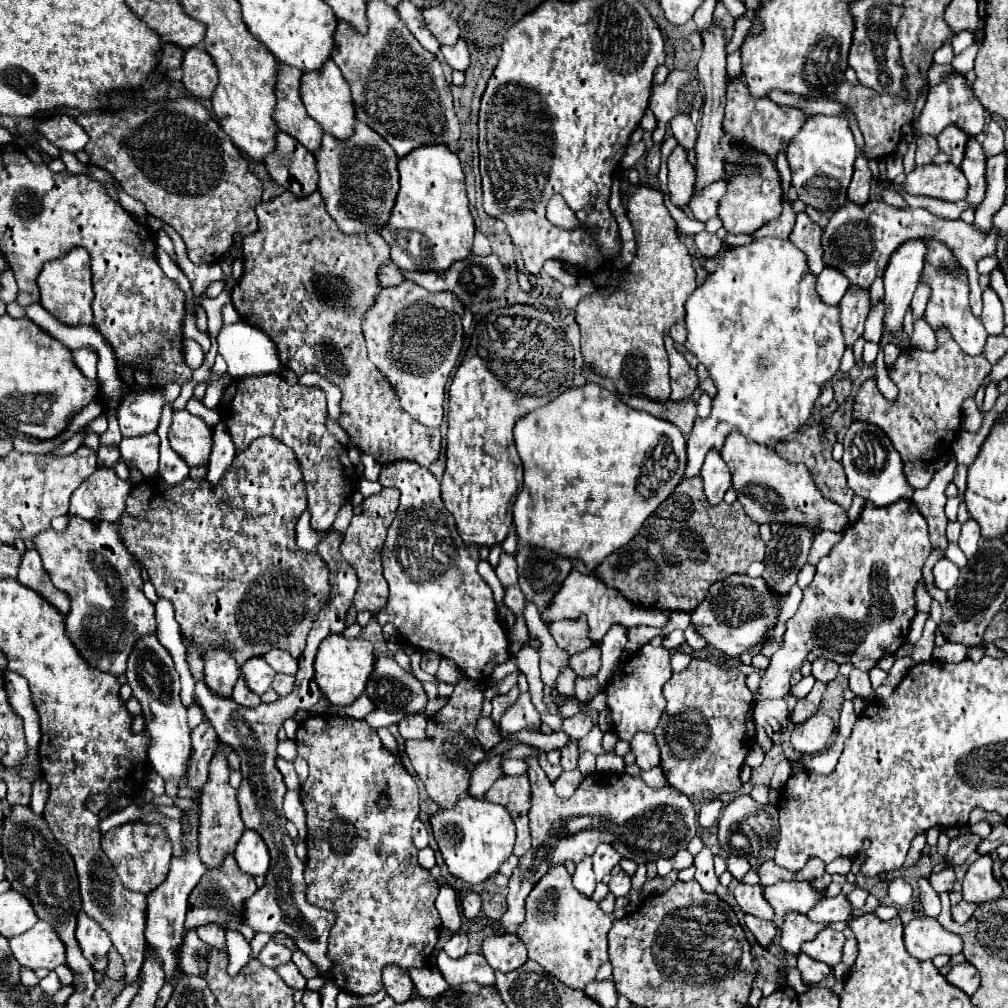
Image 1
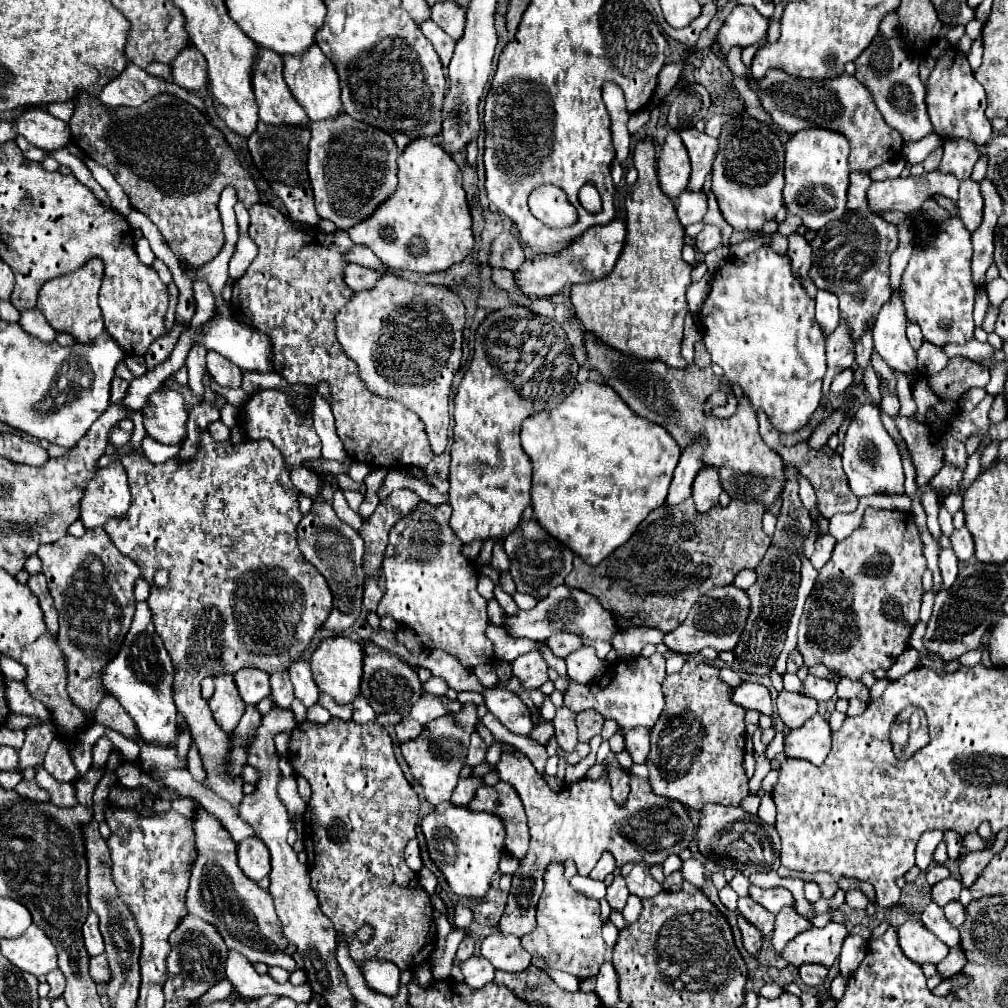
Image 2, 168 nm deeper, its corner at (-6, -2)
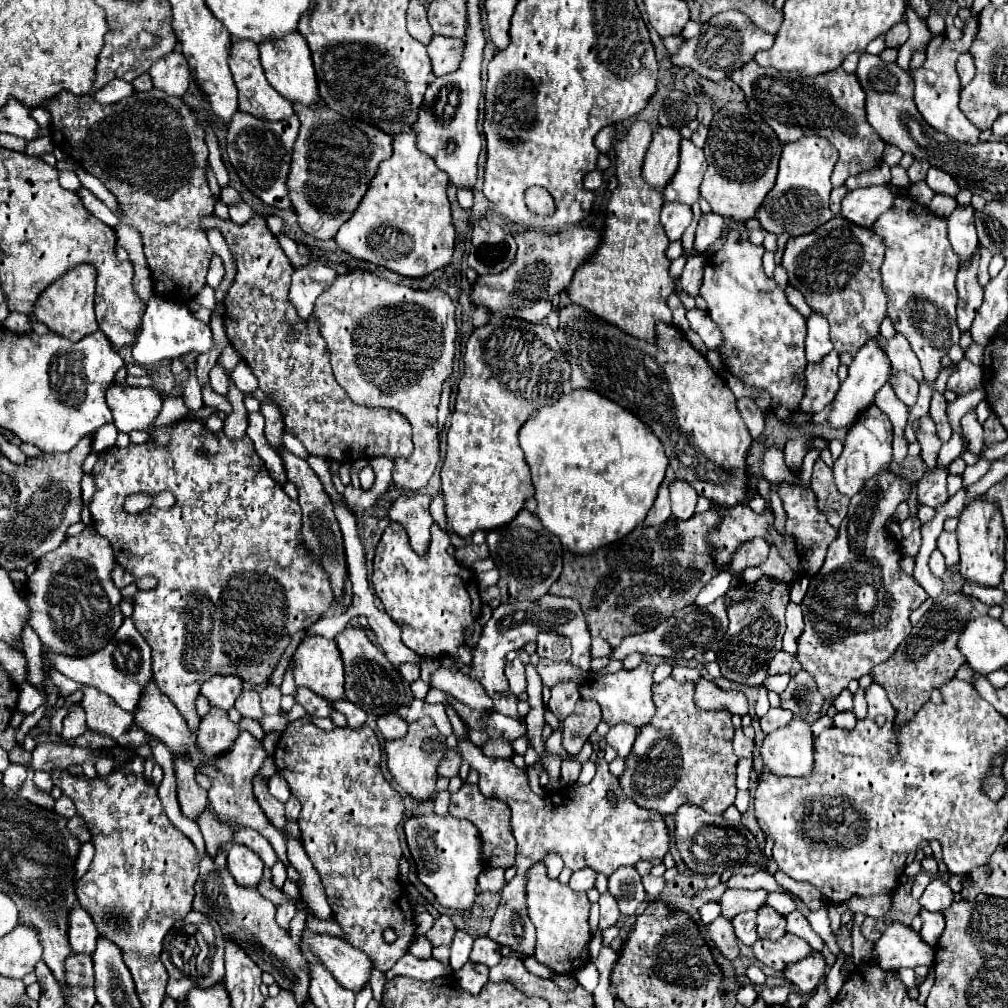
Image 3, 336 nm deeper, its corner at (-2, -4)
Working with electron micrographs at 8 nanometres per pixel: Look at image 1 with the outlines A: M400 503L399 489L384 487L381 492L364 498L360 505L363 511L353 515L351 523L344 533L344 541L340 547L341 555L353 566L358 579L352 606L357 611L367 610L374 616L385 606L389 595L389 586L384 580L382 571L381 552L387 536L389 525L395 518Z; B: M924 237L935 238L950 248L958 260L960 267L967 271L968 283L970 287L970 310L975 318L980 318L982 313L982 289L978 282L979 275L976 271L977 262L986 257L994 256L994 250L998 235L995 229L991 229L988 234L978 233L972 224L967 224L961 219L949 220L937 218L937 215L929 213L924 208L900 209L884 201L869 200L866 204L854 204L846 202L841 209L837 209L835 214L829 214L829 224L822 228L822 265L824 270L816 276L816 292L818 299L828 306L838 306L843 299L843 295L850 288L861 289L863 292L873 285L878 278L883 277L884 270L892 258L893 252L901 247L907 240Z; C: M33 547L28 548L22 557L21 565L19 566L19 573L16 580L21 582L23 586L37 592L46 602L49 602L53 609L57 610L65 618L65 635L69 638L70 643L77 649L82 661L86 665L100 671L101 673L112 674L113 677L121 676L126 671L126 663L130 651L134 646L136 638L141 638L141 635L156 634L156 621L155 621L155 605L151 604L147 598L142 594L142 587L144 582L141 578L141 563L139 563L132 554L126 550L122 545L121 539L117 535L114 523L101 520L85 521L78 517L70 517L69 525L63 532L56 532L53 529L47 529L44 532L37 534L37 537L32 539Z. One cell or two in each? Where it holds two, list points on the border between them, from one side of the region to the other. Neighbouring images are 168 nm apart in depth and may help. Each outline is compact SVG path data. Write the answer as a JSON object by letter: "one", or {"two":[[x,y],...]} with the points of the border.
{"A":"one","B":{"two":[[825,268],[835,268],[841,272],[851,287]]},"C":{"two":[[33,547],[49,580],[68,598],[69,607],[65,616]]}}

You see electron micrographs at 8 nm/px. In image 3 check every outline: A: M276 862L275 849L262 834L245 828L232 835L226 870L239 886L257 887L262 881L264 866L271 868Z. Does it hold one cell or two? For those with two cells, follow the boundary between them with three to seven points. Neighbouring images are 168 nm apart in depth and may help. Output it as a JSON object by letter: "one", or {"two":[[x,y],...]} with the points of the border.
{"A":{"two":[[232,843],[238,842],[246,845],[264,865]]}}

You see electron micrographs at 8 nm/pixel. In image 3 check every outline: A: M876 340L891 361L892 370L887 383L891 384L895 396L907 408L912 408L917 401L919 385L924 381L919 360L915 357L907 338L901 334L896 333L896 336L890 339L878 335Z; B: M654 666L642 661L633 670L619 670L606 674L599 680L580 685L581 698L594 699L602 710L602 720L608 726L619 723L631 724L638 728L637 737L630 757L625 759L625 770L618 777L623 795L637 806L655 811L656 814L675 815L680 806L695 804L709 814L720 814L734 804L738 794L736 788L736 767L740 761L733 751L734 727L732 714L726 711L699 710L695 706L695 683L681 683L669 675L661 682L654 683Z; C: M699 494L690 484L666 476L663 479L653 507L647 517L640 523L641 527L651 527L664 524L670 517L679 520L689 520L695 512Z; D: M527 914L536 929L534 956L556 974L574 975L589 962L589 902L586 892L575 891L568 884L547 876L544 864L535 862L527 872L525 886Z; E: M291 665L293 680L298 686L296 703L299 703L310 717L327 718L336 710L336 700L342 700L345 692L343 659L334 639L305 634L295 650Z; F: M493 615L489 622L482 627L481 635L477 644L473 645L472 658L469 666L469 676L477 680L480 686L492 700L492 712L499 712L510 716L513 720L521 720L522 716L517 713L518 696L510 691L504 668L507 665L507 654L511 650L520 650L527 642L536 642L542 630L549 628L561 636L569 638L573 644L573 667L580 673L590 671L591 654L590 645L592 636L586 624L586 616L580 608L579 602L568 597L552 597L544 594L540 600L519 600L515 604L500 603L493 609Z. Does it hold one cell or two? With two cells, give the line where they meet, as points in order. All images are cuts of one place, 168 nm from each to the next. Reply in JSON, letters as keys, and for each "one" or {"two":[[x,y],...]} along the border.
{"A":{"two":[[892,369],[905,371],[919,384]]},"B":{"two":[[653,682],[651,698],[655,711],[647,723],[638,728]]},"C":{"two":[[674,481],[668,485],[672,516]]},"D":"one","E":{"two":[[298,687],[306,686],[321,697],[335,703]]},"F":"one"}

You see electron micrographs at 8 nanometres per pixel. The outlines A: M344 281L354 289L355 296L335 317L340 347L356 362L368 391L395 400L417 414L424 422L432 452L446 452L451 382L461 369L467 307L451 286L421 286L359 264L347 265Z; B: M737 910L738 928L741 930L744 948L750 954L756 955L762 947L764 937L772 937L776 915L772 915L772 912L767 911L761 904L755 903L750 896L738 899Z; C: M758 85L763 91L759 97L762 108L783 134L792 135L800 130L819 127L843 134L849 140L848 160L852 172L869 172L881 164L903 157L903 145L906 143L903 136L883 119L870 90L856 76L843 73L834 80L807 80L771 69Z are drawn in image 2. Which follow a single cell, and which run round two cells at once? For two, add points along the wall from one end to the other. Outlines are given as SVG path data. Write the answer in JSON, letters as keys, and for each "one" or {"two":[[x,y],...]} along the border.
{"A":{"two":[[381,274],[373,287],[355,292]]},"B":{"two":[[739,915],[742,915],[752,923],[763,937]]},"C":"one"}

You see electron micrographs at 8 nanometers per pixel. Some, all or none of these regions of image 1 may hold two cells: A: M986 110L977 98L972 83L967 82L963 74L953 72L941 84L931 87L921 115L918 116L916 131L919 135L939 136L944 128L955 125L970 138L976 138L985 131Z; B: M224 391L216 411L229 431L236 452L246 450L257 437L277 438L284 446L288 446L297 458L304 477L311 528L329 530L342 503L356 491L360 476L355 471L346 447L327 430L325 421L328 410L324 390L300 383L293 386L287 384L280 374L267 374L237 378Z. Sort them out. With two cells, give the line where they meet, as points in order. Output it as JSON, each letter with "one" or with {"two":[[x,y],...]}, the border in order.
{"A":"one","B":"one"}

